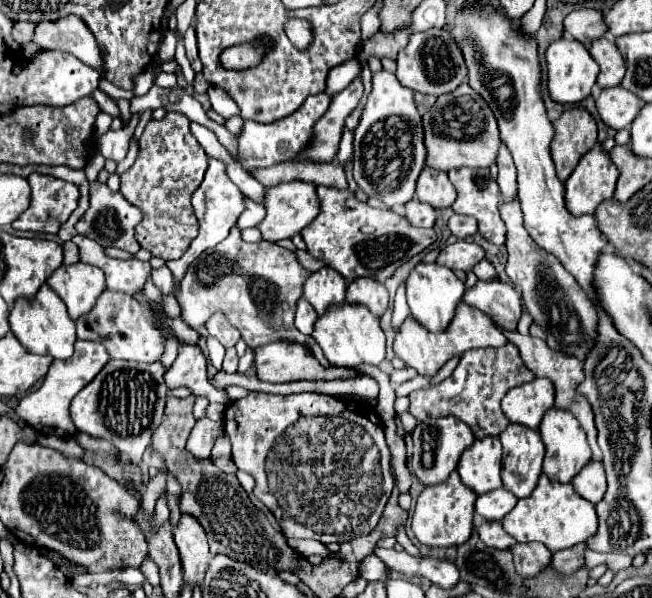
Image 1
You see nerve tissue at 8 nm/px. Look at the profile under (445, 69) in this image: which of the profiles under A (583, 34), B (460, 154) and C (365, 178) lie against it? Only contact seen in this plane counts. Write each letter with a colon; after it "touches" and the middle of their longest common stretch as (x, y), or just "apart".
A: apart
B: touches (454, 89)
C: touches (402, 84)

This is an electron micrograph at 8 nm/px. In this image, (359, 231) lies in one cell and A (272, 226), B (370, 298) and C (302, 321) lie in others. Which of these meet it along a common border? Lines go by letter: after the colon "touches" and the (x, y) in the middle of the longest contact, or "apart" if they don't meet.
A: touches (318, 211)
B: touches (367, 276)
C: apart

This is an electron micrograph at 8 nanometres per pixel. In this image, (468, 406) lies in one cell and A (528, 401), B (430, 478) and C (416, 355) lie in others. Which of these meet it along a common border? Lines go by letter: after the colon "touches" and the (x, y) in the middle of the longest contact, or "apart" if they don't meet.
A: touches (506, 393)
B: touches (452, 416)
C: touches (482, 348)

